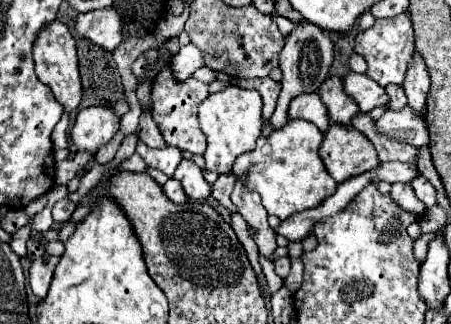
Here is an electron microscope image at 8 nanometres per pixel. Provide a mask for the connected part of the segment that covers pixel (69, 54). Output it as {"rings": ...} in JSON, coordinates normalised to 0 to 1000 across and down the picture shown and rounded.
{"rings":[[[113,65],[91,90],[82,108],[82,127],[73,139],[73,182],[78,182],[78,225],[82,238],[118,281],[126,312],[144,330],[144,343],[171,336],[180,312],[180,244],[171,213],[171,157],[166,157],[166,120],[153,102],[149,77],[135,65]]]}

